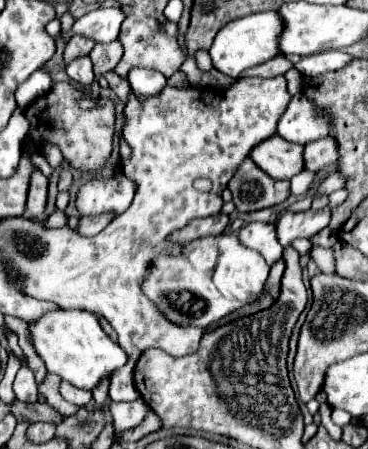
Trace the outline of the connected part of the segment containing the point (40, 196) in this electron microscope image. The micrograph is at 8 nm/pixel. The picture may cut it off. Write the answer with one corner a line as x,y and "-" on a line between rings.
36,169
30,177
30,189
28,189
28,209
24,211
24,217
42,217
46,207
46,191
48,191
48,179
40,169

